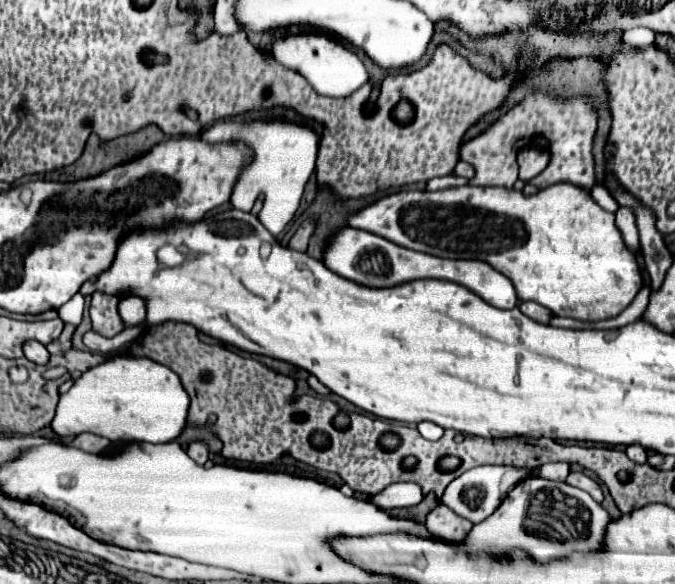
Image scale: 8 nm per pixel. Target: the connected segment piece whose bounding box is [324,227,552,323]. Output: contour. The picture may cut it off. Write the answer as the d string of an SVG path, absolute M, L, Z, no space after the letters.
M344 227L330 239L330 245L324 253L324 265L328 269L332 269L332 273L336 273L344 279L352 279L354 283L360 283L364 287L376 287L376 289L396 287L396 285L416 281L416 279L446 279L446 281L452 281L452 283L458 283L458 285L470 289L472 293L476 293L480 299L484 299L492 307L498 307L498 309L518 307L526 317L530 317L538 323L548 323L552 317L552 313L538 303L518 301L510 279L504 277L502 273L498 273L496 269L492 269L488 263L482 263L478 259L442 259L442 257L434 257L428 253L410 251L410 249L400 247L374 233L352 229L352 227Z

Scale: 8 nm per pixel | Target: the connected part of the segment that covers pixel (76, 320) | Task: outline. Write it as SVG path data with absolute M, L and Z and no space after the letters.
M76 293L68 303L64 303L60 309L58 309L58 315L64 323L72 323L72 325L80 325L80 321L83 318L85 299Z

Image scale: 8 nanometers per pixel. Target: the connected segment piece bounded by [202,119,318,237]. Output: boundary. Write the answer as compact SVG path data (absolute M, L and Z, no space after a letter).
M228 119L214 123L208 131L202 133L202 141L214 143L228 143L228 141L242 141L246 147L252 149L252 161L242 169L238 181L234 183L234 193L230 195L230 203L234 209L250 211L256 197L264 193L264 207L260 211L260 223L276 237L294 217L304 185L314 173L316 153L318 153L318 135L302 125L288 123L288 121L250 121L244 123L240 119Z

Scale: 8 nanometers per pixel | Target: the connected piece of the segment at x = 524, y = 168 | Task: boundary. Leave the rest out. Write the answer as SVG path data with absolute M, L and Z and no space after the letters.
M528 145L528 147L520 149L518 151L518 165L520 165L520 175L518 177L522 181L530 181L540 171L544 171L548 161L550 161L550 153L544 147Z

